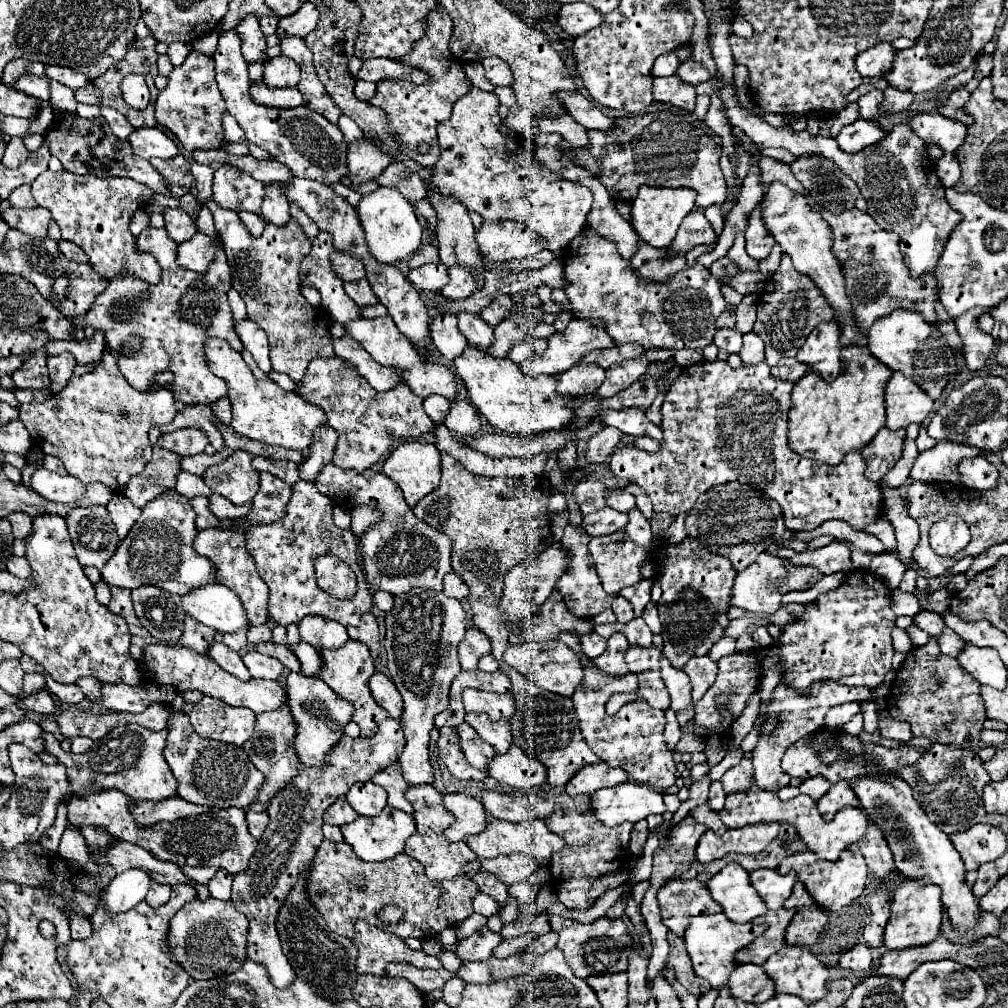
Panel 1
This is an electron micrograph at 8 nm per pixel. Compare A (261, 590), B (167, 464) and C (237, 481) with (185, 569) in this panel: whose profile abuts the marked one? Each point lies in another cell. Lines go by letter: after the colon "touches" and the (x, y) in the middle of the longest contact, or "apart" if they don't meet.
A: touches (205, 556)
B: touches (156, 496)
C: apart

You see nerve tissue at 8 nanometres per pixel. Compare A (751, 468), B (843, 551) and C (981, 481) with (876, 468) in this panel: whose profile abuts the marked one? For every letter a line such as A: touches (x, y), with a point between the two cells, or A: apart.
A: touches (865, 469)
B: apart
C: apart

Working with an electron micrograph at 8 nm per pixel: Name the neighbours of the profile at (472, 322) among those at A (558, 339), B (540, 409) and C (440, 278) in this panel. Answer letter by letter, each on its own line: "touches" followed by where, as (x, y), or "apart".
A: apart
B: touches (478, 347)
C: apart

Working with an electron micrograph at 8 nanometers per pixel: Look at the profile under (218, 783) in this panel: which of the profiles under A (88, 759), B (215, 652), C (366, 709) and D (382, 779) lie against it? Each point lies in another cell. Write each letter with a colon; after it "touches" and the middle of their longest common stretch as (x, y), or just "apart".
A: touches (168, 762)
B: apart
C: apart
D: apart

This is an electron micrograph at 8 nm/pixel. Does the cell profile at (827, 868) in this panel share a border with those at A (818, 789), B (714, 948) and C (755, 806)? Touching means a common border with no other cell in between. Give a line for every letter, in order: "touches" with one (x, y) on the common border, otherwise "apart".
A: apart
B: apart
C: touches (826, 858)

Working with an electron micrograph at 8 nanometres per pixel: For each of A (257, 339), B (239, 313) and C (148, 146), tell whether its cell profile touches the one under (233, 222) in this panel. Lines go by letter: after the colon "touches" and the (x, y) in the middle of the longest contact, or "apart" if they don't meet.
A: touches (267, 340)
B: touches (242, 299)
C: apart

